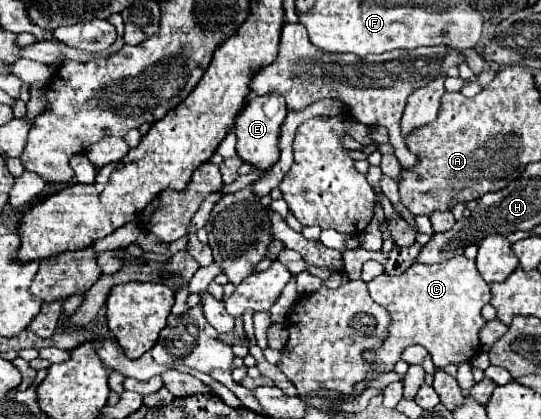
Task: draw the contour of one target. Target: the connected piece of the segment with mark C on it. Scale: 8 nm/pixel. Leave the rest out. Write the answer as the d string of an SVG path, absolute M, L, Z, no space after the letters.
M455 256L439 264L413 264L399 276L381 274L373 278L367 288L371 298L389 312L391 324L385 342L377 350L365 354L365 360L377 368L369 378L357 382L353 390L355 398L361 396L371 380L385 372L393 372L407 346L425 346L437 368L469 362L479 352L479 330L485 324L481 308L491 300L491 292L489 284L481 280L481 274L469 258Z

